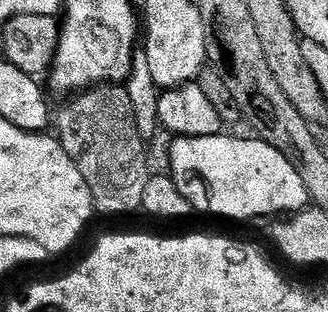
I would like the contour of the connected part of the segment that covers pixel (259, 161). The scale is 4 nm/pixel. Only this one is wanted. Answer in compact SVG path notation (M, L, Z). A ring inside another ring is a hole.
M237 134L174 139L174 144L169 148L169 164L173 167L171 180L183 194L183 198L187 198L199 212L210 212L225 220L253 220L256 216L273 216L276 212L297 214L308 209L311 204L309 186L298 165L284 151L281 153L275 145L268 144L265 140L245 139L249 138L242 138Z

